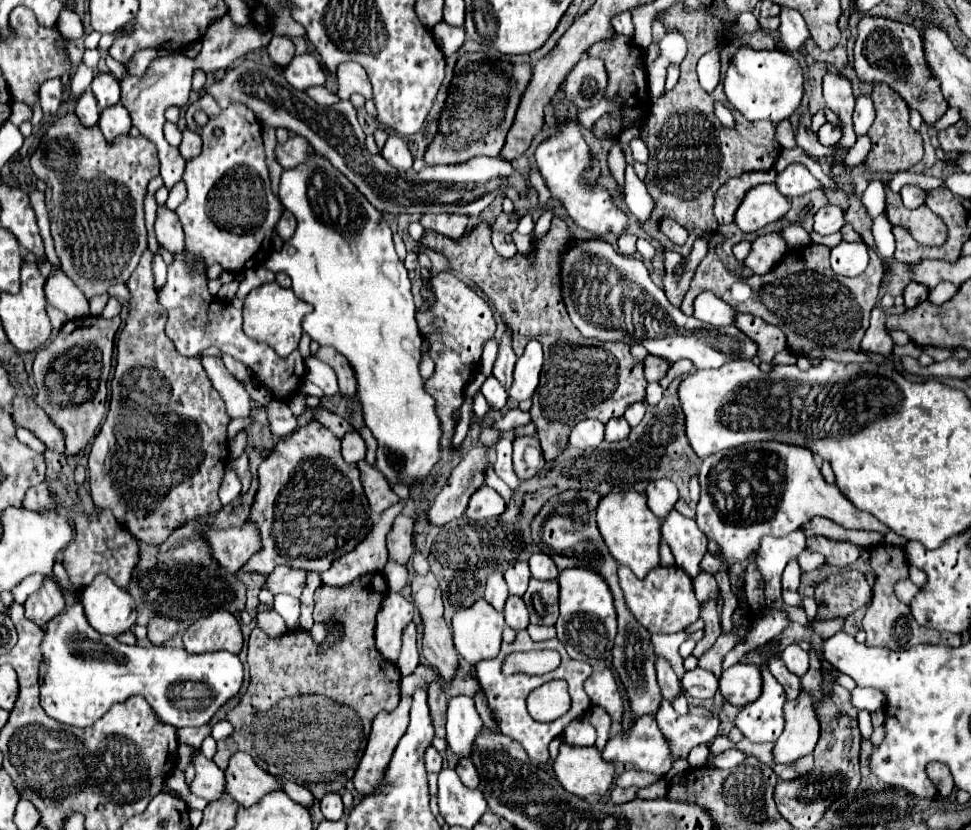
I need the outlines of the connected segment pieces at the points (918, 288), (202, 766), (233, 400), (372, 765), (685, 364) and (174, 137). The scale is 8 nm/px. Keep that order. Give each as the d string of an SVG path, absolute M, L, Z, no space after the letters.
M915 282L907 284L907 286L905 286L905 290L903 290L905 308L913 308L913 306L921 304L923 300L927 300L927 294L929 294L929 290L927 290L925 286L921 286L921 284L915 284Z
M198 754L194 760L195 778L189 784L191 794L201 796L205 800L217 800L225 792L225 776L223 770L215 766L213 760Z
M203 356L203 366L213 382L213 386L217 388L217 392L221 394L225 406L227 406L227 414L231 418L247 418L251 412L251 400L249 394L245 390L245 384L241 380L237 380L227 368L225 364L219 360L213 360L209 356Z
M403 696L393 712L381 712L379 718L373 720L373 730L369 734L365 754L353 776L353 786L363 796L373 794L379 784L383 784L385 770L391 762L391 750L395 750L395 742L399 742L403 730L407 730L409 708L411 698Z
M689 360L675 362L675 364L671 364L671 366L669 366L669 370L667 370L665 378L661 378L661 380L659 380L659 384L661 384L663 388L667 388L667 386L669 386L669 382L671 382L673 378L677 378L677 376L681 376L681 374L687 374L687 372L691 372L691 370L693 370L693 364L691 364Z
M167 121L164 125L164 135L170 145L178 147L182 140L182 132L176 128L176 124Z

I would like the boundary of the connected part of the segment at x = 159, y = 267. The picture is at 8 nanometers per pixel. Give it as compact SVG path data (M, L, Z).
M153 254L153 276L155 276L155 288L159 290L167 278L167 264L159 254Z

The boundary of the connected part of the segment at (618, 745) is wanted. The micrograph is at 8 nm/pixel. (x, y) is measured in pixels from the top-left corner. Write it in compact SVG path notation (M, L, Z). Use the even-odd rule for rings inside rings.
M653 714L639 716L633 722L633 726L629 726L627 730L621 730L615 738L609 738L601 756L603 756L603 760L607 760L611 764L631 766L631 768L637 768L637 770L651 772L655 776L665 776L677 760L675 754L671 752L671 742L667 742L667 738L663 738L663 732L659 730Z

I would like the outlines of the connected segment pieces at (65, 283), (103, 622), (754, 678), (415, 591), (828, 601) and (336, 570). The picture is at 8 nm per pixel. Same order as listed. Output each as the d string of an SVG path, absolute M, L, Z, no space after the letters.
M55 266L51 268L51 274L47 276L47 282L45 282L45 298L53 308L65 312L69 320L89 316L87 298L75 286L75 282L67 278L67 274L61 268L55 268Z
M97 574L81 598L89 624L101 634L119 636L135 624L135 600L127 590L115 586L107 574Z
M737 662L735 666L723 670L719 678L719 692L725 702L743 708L759 698L761 684L763 680L759 666Z
M429 572L425 576L415 574L411 578L411 596L413 596L413 604L419 610L421 622L423 622L423 658L427 660L427 664L431 668L435 668L443 680L453 680L453 674L457 670L457 650L453 646L453 638L451 638L451 630L447 628L445 620L443 620L443 602L441 602L441 590L439 590L439 582L435 580L435 576Z
M841 570L815 588L815 600L819 604L819 618L847 618L871 602L871 586L861 572Z
M401 500L399 504L387 508L379 520L373 526L373 532L359 542L359 546L355 546L355 550L351 550L351 554L345 554L343 558L335 560L331 564L331 570L321 574L323 584L329 586L345 586L349 582L353 582L355 578L367 574L367 572L383 572L385 562L387 562L387 548L385 548L385 536L395 520L395 516L399 516L399 512L403 510L405 500Z

